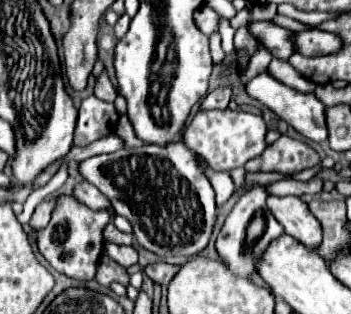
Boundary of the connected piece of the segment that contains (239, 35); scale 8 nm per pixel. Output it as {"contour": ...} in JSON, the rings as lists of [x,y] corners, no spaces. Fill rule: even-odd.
{"contour":[[[240,27],[236,30],[234,45],[236,50],[246,49],[250,56],[256,52],[258,47],[257,40],[248,33],[246,27]]]}

